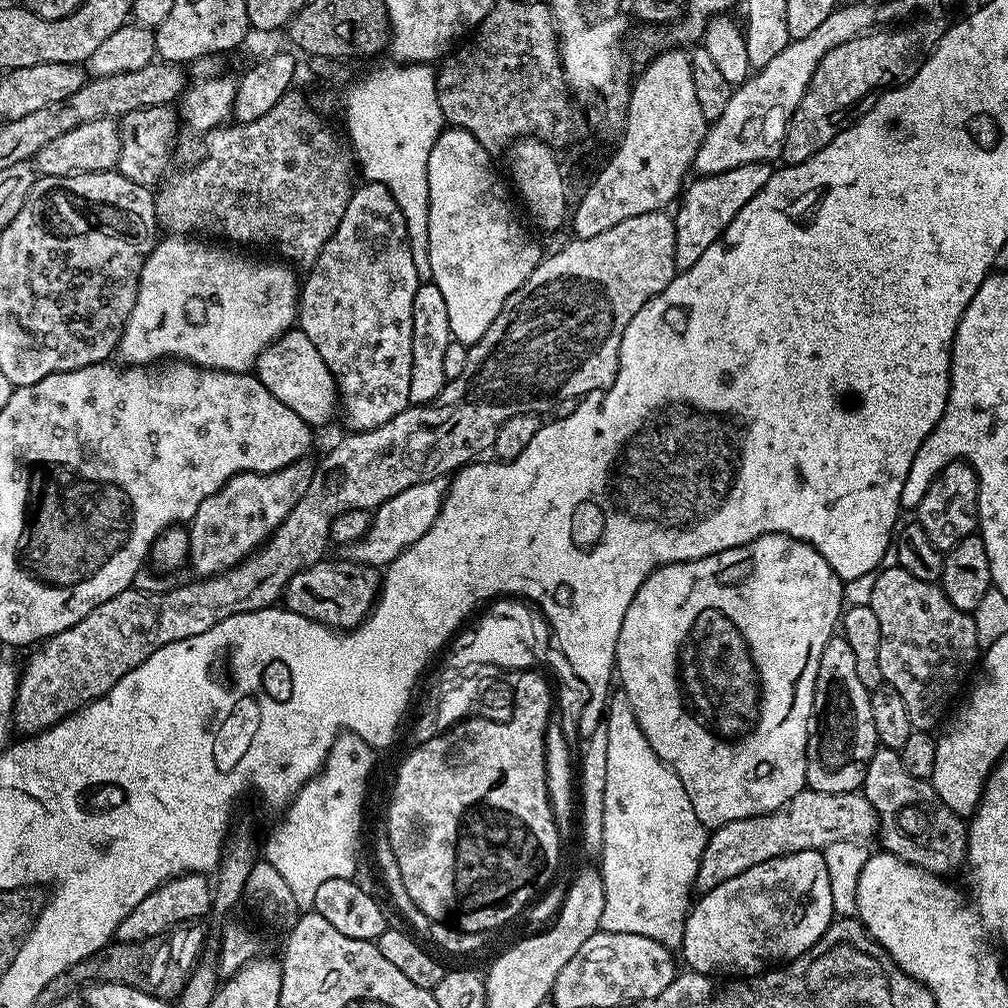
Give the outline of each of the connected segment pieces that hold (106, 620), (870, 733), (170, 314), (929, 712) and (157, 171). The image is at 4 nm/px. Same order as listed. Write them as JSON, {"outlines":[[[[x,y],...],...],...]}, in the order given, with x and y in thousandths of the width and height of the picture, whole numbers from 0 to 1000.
{"outlines":[[[[656,208],[654,210],[646,210],[645,212],[633,212],[629,216],[621,216],[621,220],[613,220],[613,224],[605,224],[605,228],[597,228],[597,232],[589,232],[589,236],[581,236],[580,238],[564,237],[565,240],[561,246],[554,247],[549,254],[541,253],[537,257],[535,264],[526,272],[526,276],[522,276],[520,283],[514,288],[510,288],[510,292],[506,292],[506,296],[498,304],[494,315],[490,315],[490,319],[486,319],[482,331],[478,331],[476,338],[465,344],[462,367],[458,372],[443,378],[439,387],[435,391],[435,395],[430,397],[429,400],[409,401],[403,407],[399,407],[399,411],[387,415],[387,419],[383,419],[371,427],[349,429],[348,431],[344,431],[345,433],[339,434],[318,454],[317,461],[315,459],[313,461],[308,482],[304,482],[304,490],[300,490],[300,494],[296,494],[296,502],[292,502],[292,506],[288,506],[288,510],[284,510],[284,514],[280,519],[270,527],[270,531],[250,551],[245,552],[244,555],[234,561],[234,563],[228,564],[227,567],[220,567],[216,571],[198,573],[193,576],[195,579],[183,579],[180,583],[169,584],[168,587],[166,585],[142,587],[133,581],[121,585],[121,589],[113,589],[113,593],[101,597],[101,601],[93,601],[93,605],[89,605],[89,609],[85,609],[85,613],[81,613],[81,617],[77,617],[73,621],[62,625],[57,631],[50,631],[47,635],[43,636],[35,644],[37,647],[29,653],[28,660],[22,663],[22,666],[19,668],[20,680],[16,683],[16,695],[14,696],[14,704],[12,705],[12,717],[15,725],[17,727],[20,725],[20,728],[35,728],[37,726],[44,726],[47,722],[53,722],[69,708],[73,708],[79,705],[80,702],[84,702],[89,696],[100,694],[122,671],[129,669],[129,665],[133,665],[141,657],[145,657],[145,653],[149,653],[149,649],[153,649],[153,645],[157,645],[174,635],[192,633],[192,629],[204,629],[204,625],[208,625],[208,621],[218,619],[224,613],[228,613],[237,607],[255,607],[261,603],[271,602],[281,592],[282,582],[286,580],[288,573],[292,573],[292,569],[296,569],[300,565],[312,562],[316,556],[322,555],[324,548],[321,547],[327,544],[327,522],[331,518],[331,514],[335,514],[335,510],[343,510],[343,506],[355,506],[356,504],[372,506],[379,498],[391,494],[391,490],[399,490],[399,486],[407,486],[407,482],[415,482],[415,478],[423,478],[424,476],[439,473],[441,470],[451,469],[453,466],[459,464],[460,461],[469,459],[473,454],[479,453],[476,451],[480,447],[483,449],[487,445],[489,438],[492,437],[494,427],[498,423],[498,419],[502,419],[507,413],[522,411],[523,409],[540,411],[555,396],[578,395],[585,389],[593,389],[602,385],[606,381],[607,376],[611,374],[611,368],[615,362],[617,331],[621,331],[621,323],[625,323],[625,315],[629,315],[629,312],[633,312],[633,308],[637,308],[637,304],[641,304],[641,300],[645,296],[649,296],[654,290],[661,288],[661,284],[665,284],[665,280],[671,275],[673,267],[669,260],[670,227],[671,219],[662,209]]],[[[827,629],[819,637],[819,641],[815,641],[815,653],[812,653],[812,673],[808,681],[808,696],[804,704],[804,712],[802,713],[802,735],[800,736],[800,778],[801,781],[808,784],[815,784],[819,788],[835,788],[836,786],[848,786],[857,777],[857,769],[859,768],[859,760],[863,756],[863,752],[869,747],[871,735],[867,728],[867,712],[863,712],[863,692],[861,691],[863,684],[855,681],[855,676],[851,674],[851,660],[847,657],[847,648],[843,645],[843,637],[839,637],[836,629]]],[[[187,232],[164,233],[141,264],[135,303],[119,336],[117,353],[123,356],[120,358],[127,363],[147,363],[150,357],[174,355],[196,365],[246,369],[260,347],[295,320],[296,274],[294,278],[295,271],[285,261],[273,257],[253,258],[238,250],[241,249],[218,240],[203,240]]],[[[892,562],[881,563],[874,563],[868,568],[864,576],[865,588],[859,591],[875,625],[871,657],[875,661],[877,678],[887,681],[887,685],[891,685],[891,689],[899,695],[899,704],[903,708],[906,723],[910,726],[925,726],[928,718],[941,709],[940,701],[943,700],[944,693],[951,688],[956,674],[964,667],[964,662],[967,659],[969,662],[974,644],[970,637],[968,613],[965,608],[950,605],[950,601],[946,601],[946,597],[938,593],[932,578],[915,577],[915,573],[907,573],[907,569]]],[[[158,103],[152,107],[129,109],[129,113],[118,116],[117,122],[119,153],[114,170],[129,177],[129,181],[137,181],[137,185],[142,187],[158,184],[164,178],[163,166],[171,159],[171,146],[175,143],[175,134],[181,131],[181,120],[176,108],[166,103]]]]}

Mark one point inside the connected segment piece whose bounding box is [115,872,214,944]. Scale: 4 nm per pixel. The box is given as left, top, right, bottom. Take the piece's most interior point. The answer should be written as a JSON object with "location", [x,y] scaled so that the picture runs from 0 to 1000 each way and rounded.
{"location":[175,894]}

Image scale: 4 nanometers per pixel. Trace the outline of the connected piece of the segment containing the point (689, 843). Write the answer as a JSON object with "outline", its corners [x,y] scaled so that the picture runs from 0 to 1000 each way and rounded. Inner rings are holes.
{"outline":[[[611,688],[606,691],[601,702],[601,717],[604,735],[600,812],[597,820],[599,842],[593,850],[593,864],[599,872],[599,898],[595,920],[600,925],[637,927],[671,942],[679,936],[679,914],[685,904],[683,888],[688,885],[692,859],[696,843],[702,834],[703,822],[694,814],[692,808],[688,808],[688,800],[685,800],[685,792],[677,776],[649,748],[645,736],[641,736],[629,712],[629,704],[618,689]]]}

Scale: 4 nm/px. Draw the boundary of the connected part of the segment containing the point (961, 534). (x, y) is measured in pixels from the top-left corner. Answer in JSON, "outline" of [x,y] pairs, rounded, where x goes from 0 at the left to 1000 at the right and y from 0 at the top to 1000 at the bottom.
{"outline":[[[955,454],[941,455],[925,474],[919,490],[915,490],[915,498],[909,501],[907,511],[934,550],[950,542],[954,534],[965,531],[970,524],[970,474],[964,461]]]}

